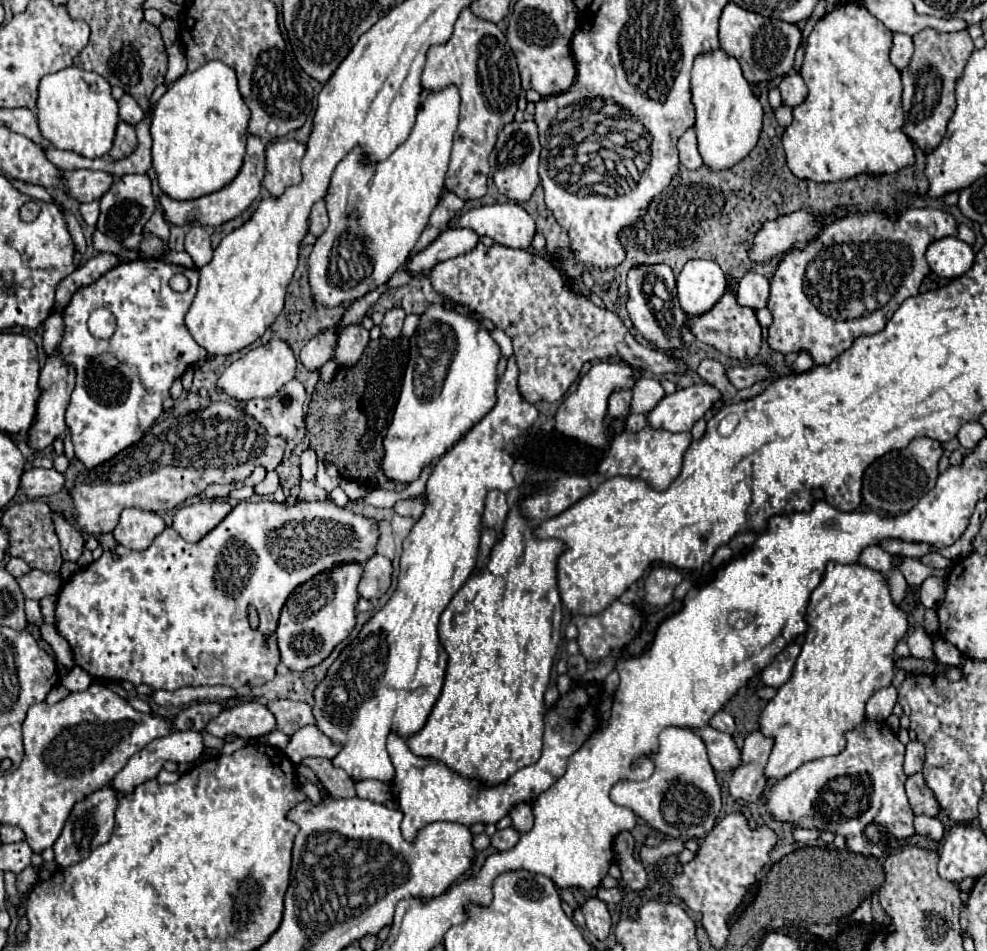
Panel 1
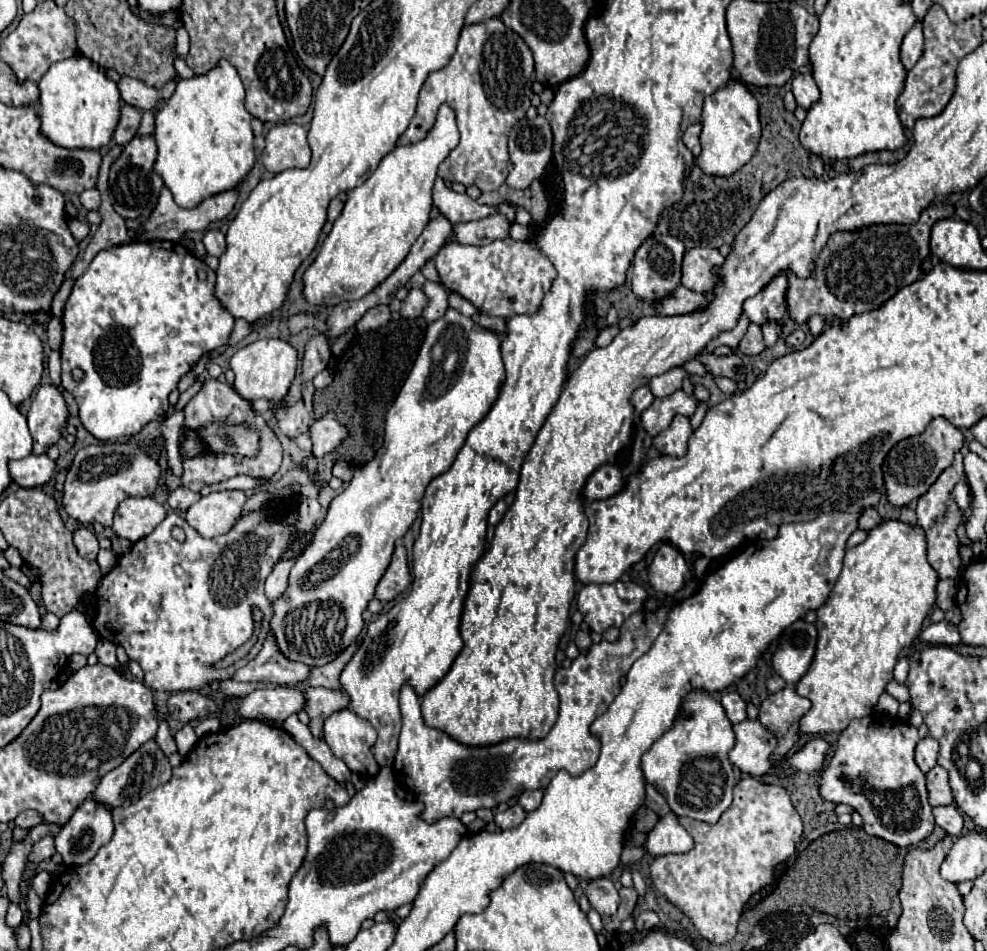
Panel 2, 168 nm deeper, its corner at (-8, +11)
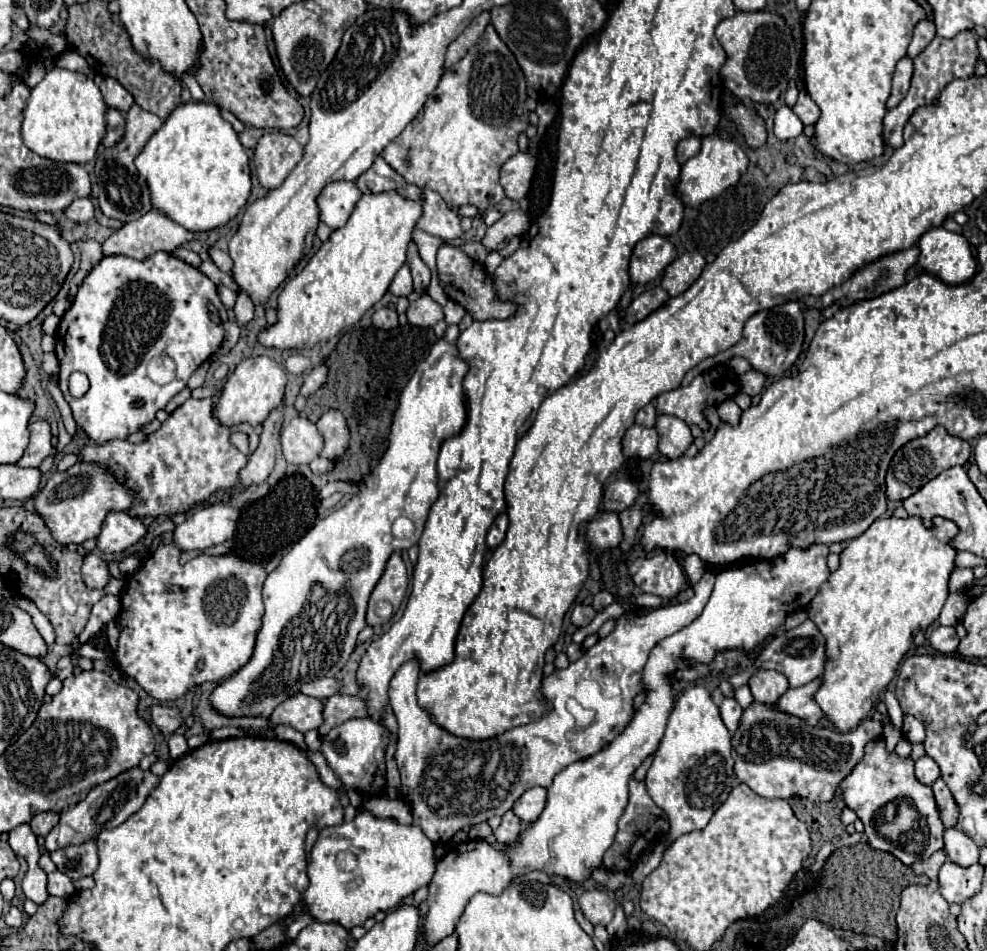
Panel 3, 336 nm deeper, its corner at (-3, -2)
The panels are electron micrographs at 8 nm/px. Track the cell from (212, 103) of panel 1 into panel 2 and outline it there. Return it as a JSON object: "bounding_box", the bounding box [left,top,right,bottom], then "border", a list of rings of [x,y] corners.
{"bounding_box":[154,59,254,207],"border":[[[220,59],[216,67],[202,75],[194,75],[190,79],[180,79],[172,97],[162,105],[156,115],[154,139],[158,145],[156,173],[162,175],[164,185],[172,191],[174,199],[180,207],[198,205],[198,201],[234,189],[252,169],[254,165],[254,135],[252,135],[252,115],[244,107],[244,87],[238,77],[238,71],[226,61]]]}

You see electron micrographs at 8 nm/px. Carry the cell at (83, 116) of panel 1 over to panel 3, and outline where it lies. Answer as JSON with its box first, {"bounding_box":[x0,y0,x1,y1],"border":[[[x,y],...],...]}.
{"bounding_box":[23,68,105,164],"border":[[[55,68],[47,72],[47,76],[31,90],[23,108],[23,144],[49,160],[85,164],[93,160],[105,134],[105,108],[101,90],[91,77],[69,70],[57,72]]]}

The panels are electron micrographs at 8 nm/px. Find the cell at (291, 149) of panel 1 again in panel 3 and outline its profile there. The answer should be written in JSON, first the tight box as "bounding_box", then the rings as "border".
{"bounding_box":[255,132,303,190],"border":[[[267,132],[255,146],[255,168],[263,188],[273,190],[283,184],[303,156],[303,146],[289,134]]]}

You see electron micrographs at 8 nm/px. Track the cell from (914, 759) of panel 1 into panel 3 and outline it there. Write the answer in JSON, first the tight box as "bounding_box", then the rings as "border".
{"bounding_box":[915,756,941,786],"border":[[[923,756],[923,758],[919,758],[919,760],[915,762],[915,776],[917,776],[917,780],[919,780],[921,784],[931,786],[931,784],[941,776],[941,770],[939,770],[939,766],[935,764],[933,758]]]}

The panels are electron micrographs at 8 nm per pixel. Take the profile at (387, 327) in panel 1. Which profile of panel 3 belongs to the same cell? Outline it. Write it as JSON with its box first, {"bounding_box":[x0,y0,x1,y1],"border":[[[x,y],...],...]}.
{"bounding_box":[407,294,443,328],"border":[[[423,294],[419,300],[409,304],[407,318],[413,326],[433,328],[439,320],[443,320],[443,308],[435,304],[435,300],[429,294]]]}

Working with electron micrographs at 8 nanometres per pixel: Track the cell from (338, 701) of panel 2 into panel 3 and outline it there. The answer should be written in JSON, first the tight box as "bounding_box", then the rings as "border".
{"bounding_box":[319,694,367,736],"border":[[[335,694],[333,698],[325,700],[323,710],[325,722],[319,726],[319,734],[325,736],[333,726],[339,726],[341,722],[347,722],[351,718],[367,718],[367,704],[361,696],[341,696]]]}

